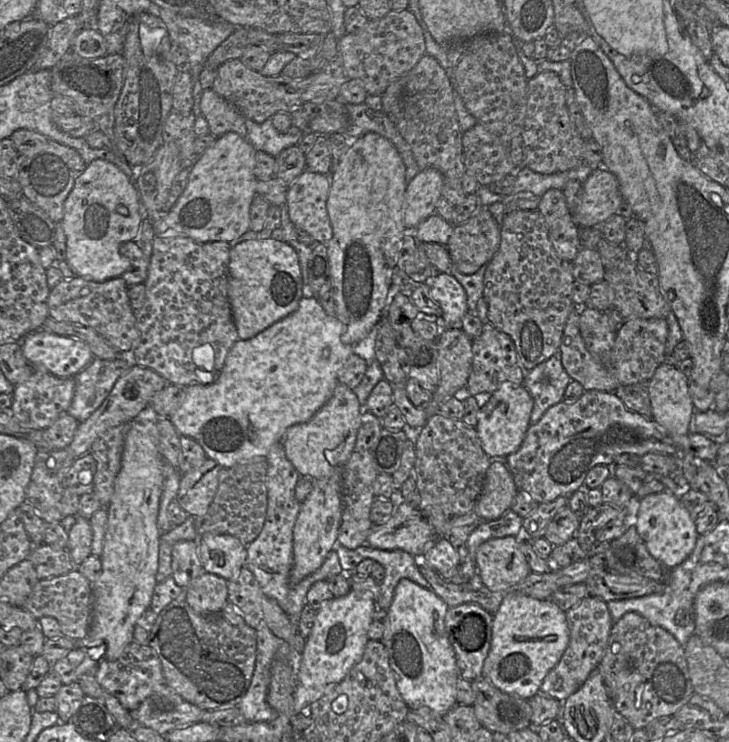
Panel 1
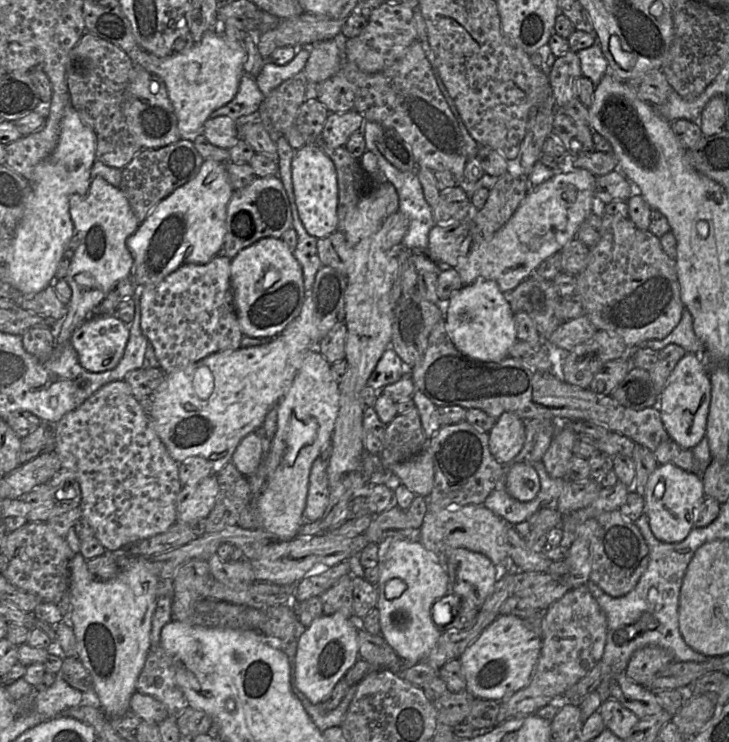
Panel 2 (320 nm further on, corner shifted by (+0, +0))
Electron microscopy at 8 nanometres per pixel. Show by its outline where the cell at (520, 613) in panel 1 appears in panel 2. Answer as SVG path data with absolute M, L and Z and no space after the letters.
M498 615L486 627L478 639L459 657L463 674L466 678L466 691L475 699L500 701L525 688L531 681L542 647L542 639L531 629L525 619L512 615Z

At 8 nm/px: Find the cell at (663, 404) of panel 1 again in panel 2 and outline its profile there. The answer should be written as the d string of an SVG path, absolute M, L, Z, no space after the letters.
M686 353L669 375L657 405L665 430L681 448L693 449L706 435L710 401L709 371L703 365L700 354Z

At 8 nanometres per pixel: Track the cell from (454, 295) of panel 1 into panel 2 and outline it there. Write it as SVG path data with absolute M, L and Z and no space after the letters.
M476 279L475 282L470 285L463 285L458 291L456 291L450 297L450 299L445 304L443 304L443 307L444 307L443 319L446 324L447 333L451 338L451 341L453 342L456 349L466 356L484 362L499 362L509 356L510 348L518 341L515 320L514 320L515 313L512 311L510 307L506 295L503 292L501 292L498 284L493 280Z

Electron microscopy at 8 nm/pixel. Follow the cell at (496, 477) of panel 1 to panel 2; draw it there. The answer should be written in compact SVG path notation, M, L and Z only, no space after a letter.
M514 463L506 470L507 492L516 500L529 502L541 488L539 476L531 464Z

